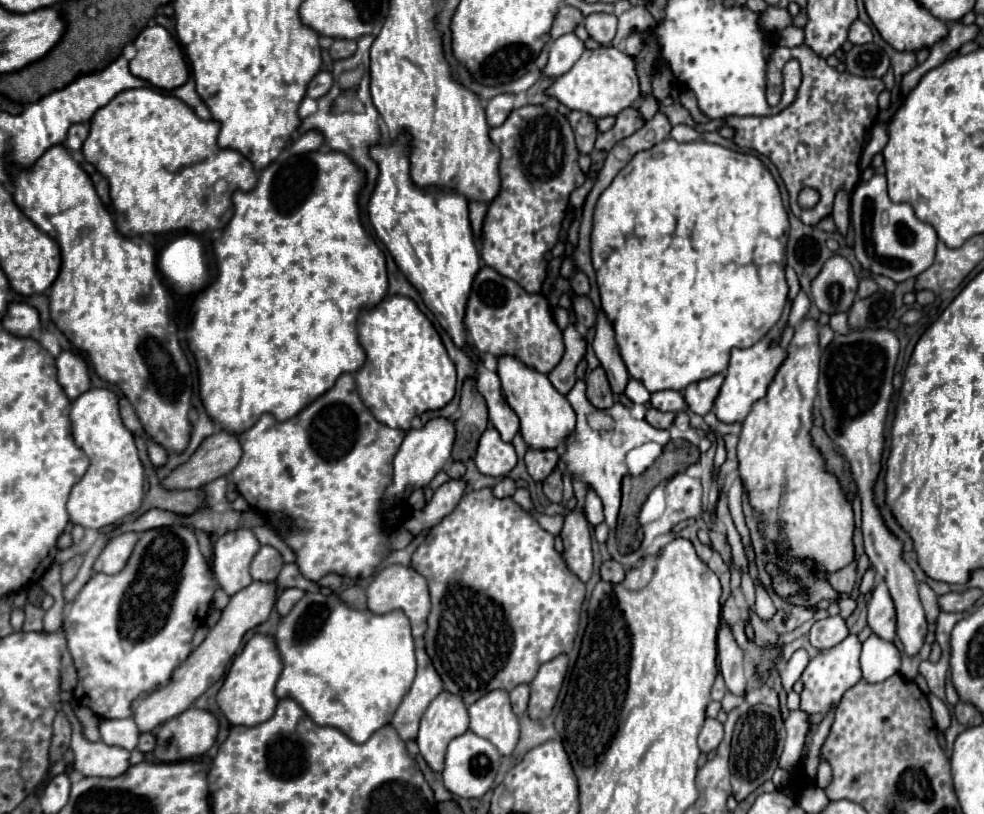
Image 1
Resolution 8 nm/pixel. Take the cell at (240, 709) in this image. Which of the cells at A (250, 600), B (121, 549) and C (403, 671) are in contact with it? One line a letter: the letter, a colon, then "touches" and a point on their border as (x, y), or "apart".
A: touches (232, 660)
B: apart
C: touches (281, 664)

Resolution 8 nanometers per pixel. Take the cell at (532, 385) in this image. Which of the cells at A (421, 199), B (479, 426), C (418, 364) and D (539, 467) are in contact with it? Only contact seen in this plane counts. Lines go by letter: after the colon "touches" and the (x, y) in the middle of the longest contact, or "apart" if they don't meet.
A: touches (507, 401)
B: apart
C: apart
D: touches (541, 449)

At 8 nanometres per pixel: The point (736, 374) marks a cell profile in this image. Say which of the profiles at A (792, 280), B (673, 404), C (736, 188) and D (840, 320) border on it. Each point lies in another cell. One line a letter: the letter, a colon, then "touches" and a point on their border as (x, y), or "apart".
A: apart
B: apart
C: touches (742, 348)
D: apart

